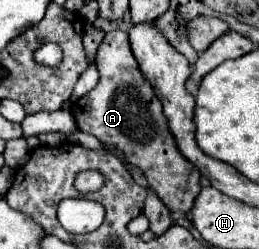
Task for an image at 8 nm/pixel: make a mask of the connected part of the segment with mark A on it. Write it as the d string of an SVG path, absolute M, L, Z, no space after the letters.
M116 29L106 33L96 53L96 67L98 85L72 105L76 127L120 151L124 155L124 165L128 169L140 169L148 187L170 211L188 213L202 189L200 171L180 153L176 139L172 139L168 119L162 113L162 103L156 97L154 87L140 73L126 31Z

